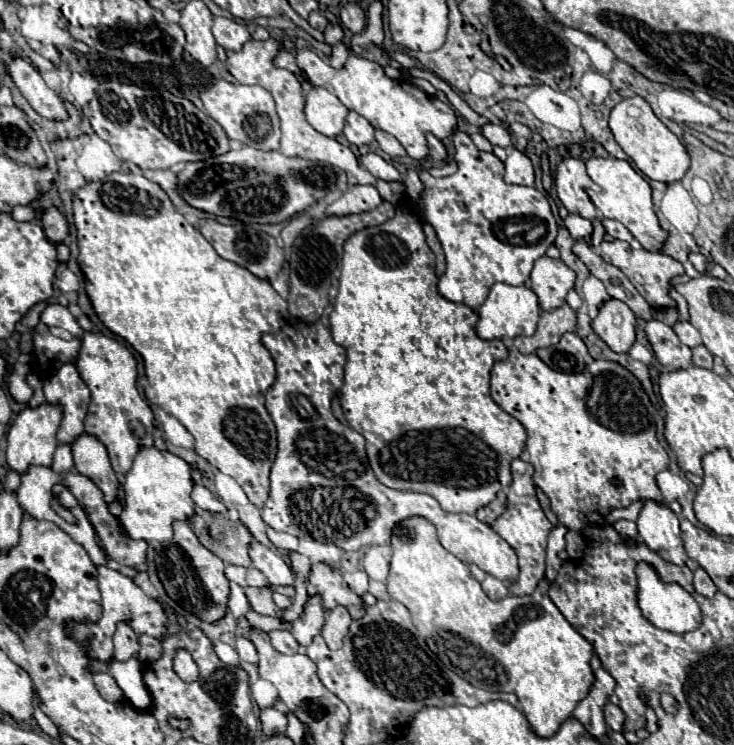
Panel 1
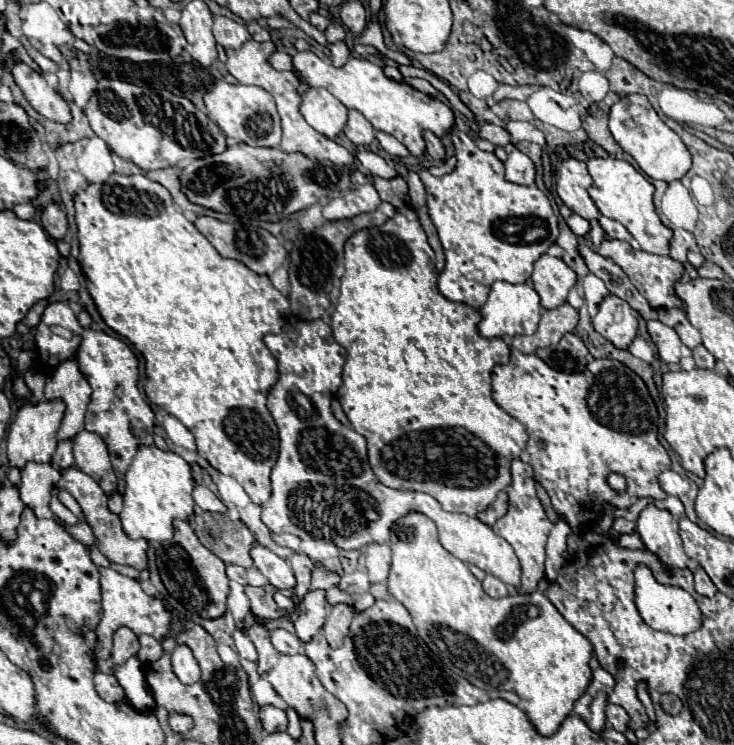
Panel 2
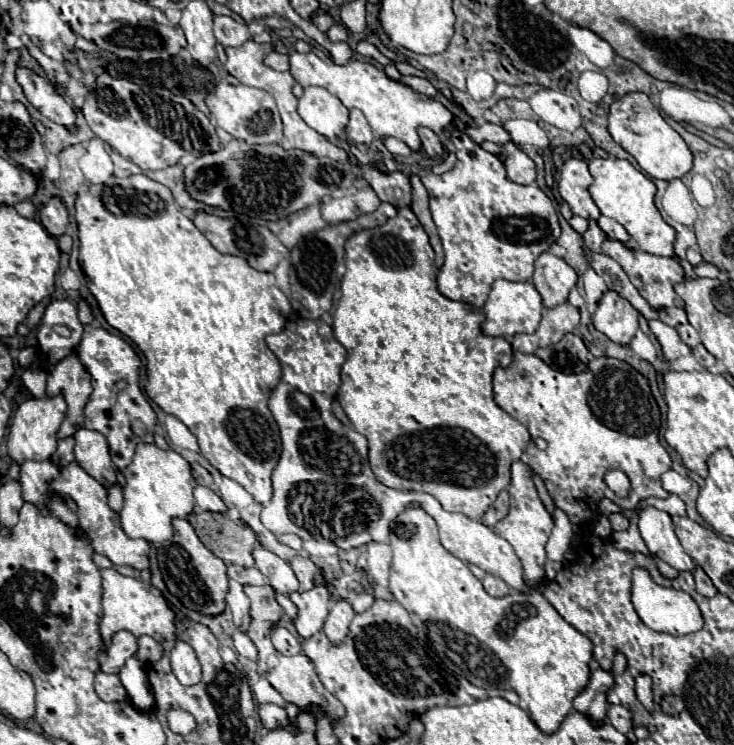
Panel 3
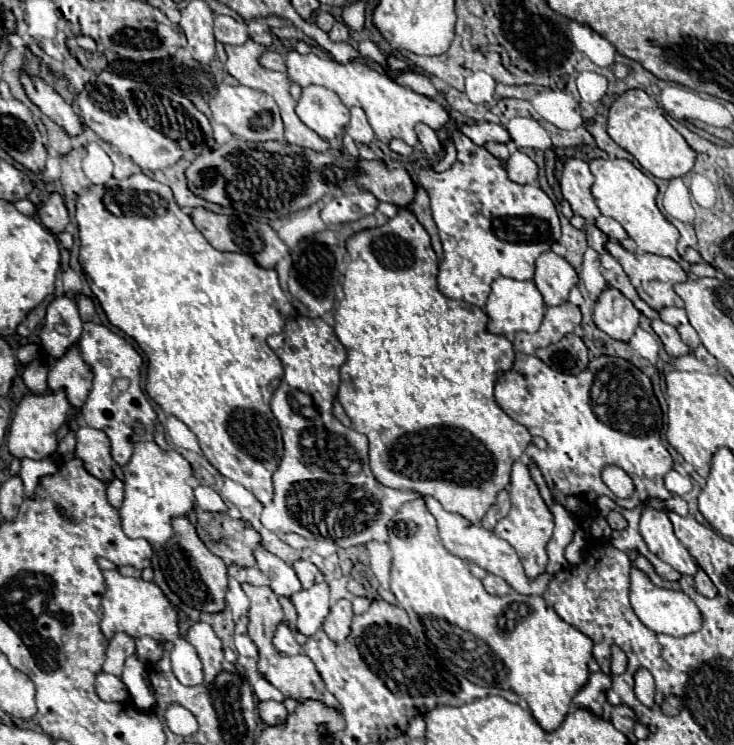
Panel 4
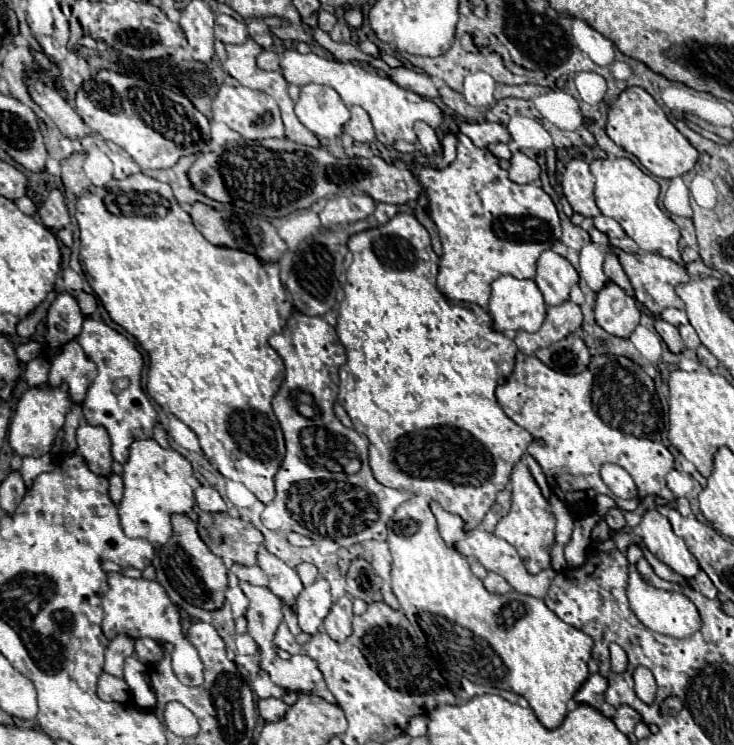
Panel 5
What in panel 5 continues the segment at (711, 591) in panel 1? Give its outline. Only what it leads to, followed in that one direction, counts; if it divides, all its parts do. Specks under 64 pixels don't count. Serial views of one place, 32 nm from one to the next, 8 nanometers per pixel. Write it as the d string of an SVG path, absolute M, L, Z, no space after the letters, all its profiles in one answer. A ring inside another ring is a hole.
M702 570L694 576L694 586L696 586L696 590L698 590L700 594L704 594L706 598L718 598L716 586L712 584L712 580L710 580Z

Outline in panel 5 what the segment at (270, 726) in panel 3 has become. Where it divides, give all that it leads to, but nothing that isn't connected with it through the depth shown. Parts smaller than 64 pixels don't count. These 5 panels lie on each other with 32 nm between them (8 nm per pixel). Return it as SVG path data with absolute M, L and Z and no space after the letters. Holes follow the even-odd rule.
M266 698L266 700L260 700L258 702L258 712L260 716L266 720L266 722L276 722L276 720L282 720L284 714L286 714L286 704L278 698Z

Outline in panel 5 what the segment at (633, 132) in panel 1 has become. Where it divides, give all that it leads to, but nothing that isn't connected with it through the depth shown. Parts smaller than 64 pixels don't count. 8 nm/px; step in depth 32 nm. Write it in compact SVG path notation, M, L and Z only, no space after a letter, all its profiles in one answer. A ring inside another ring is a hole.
M628 88L618 96L608 112L606 132L618 146L634 154L640 164L658 178L682 176L690 172L698 160L696 148L670 124L666 112L644 88Z

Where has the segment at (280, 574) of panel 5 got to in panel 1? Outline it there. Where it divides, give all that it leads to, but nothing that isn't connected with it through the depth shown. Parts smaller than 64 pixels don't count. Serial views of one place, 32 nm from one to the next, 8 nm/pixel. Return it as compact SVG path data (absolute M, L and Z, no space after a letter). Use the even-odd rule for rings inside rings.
M252 540L248 552L250 552L252 566L258 568L272 586L292 586L294 584L292 570L284 564L284 560L274 550L260 544L258 540Z

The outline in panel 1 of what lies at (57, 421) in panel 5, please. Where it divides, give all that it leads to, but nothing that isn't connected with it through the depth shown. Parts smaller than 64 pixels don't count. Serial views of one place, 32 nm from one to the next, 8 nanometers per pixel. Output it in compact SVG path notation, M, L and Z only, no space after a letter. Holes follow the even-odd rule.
M42 404L36 410L30 410L30 408L22 410L8 430L8 450L6 450L8 466L20 474L24 474L30 466L52 466L52 456L58 446L56 432L58 432L60 420L62 420L60 406Z

